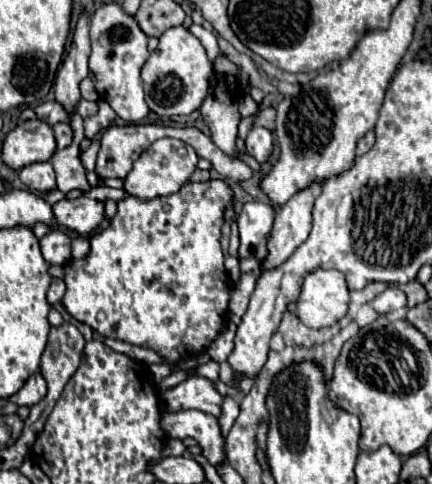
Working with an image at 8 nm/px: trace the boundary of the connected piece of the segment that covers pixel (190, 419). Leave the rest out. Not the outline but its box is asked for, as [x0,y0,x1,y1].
[161,410,225,468]

